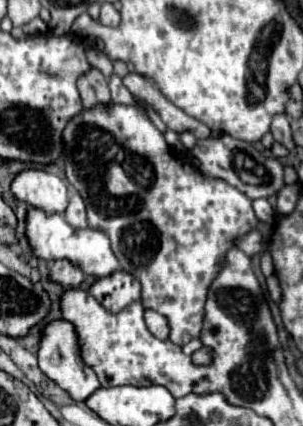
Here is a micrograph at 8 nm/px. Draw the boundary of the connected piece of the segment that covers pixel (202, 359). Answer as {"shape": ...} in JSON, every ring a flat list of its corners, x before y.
{"shape":[[202,345,198,351,192,353,192,363,194,365,210,365,212,363,212,349]]}

